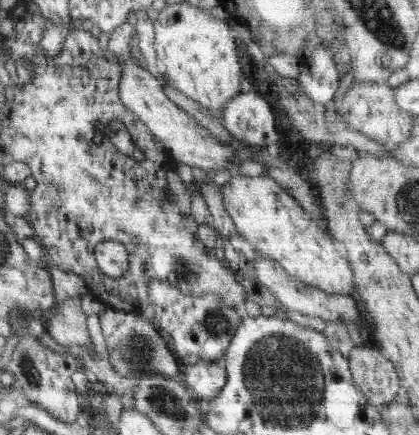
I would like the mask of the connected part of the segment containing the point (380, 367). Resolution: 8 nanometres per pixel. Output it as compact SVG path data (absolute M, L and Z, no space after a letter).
M353 347L347 358L354 384L357 385L358 388L367 396L371 405L378 408L386 406L387 404L390 404L400 392L402 392L400 380L393 362L383 357L380 350Z

